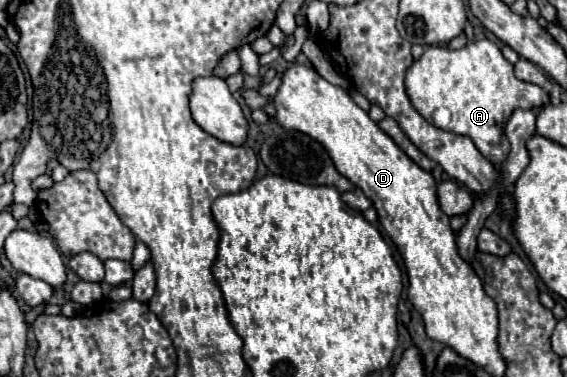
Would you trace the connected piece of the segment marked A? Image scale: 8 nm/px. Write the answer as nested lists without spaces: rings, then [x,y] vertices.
[[[475,40],[459,50],[445,46],[427,46],[421,58],[405,74],[405,90],[413,108],[430,124],[455,134],[469,136],[477,150],[491,160],[493,148],[501,146],[503,122],[515,108],[535,108],[549,104],[547,94],[513,74],[501,50],[491,40]]]

